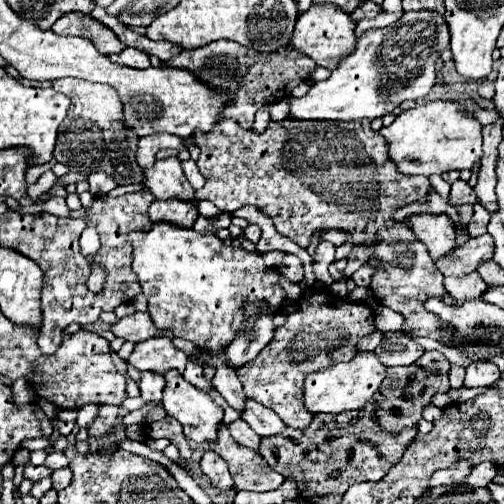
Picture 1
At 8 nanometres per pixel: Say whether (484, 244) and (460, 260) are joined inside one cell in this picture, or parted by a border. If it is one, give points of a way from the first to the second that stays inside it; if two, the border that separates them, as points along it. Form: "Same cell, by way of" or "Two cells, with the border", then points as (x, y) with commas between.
Same cell, by way of (473, 256)

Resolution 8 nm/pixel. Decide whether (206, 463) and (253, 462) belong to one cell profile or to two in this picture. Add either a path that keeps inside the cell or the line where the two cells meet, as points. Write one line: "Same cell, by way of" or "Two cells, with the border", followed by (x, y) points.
Two cells, with the border (210, 450), (217, 453), (217, 455), (220, 455), (227, 462), (229, 471), (233, 476), (234, 487)

